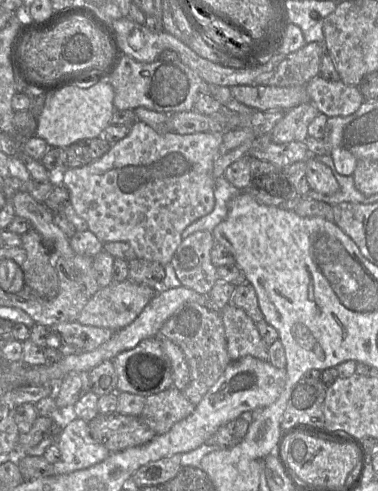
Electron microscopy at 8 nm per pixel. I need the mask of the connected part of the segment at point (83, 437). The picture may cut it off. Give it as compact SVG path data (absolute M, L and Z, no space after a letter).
M75 418L57 437L61 458L53 464L53 474L62 475L89 468L105 460L110 451L97 443L90 434L88 422Z

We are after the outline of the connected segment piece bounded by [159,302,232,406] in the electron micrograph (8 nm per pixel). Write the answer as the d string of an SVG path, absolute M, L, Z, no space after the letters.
M187 302L162 325L159 335L165 336L182 350L190 371L190 381L182 392L194 406L198 405L232 362L220 314L197 302Z

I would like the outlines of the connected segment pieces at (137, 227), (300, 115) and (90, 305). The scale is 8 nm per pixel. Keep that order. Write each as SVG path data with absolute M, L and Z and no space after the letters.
M136 121L130 129L129 134L112 144L110 150L96 161L78 168L66 168L58 176L58 182L64 185L70 194L70 204L73 206L78 216L88 224L88 229L103 243L125 242L134 250L136 257L140 259L155 261L163 267L169 263L173 254L182 241L182 232L187 226L203 216L211 213L215 206L214 188L215 179L213 177L213 165L215 156L218 154L222 143L223 134L199 132L194 134L166 133L160 134L142 121Z
M311 102L287 110L270 132L272 141L277 144L304 142L308 136L308 126L318 113L319 110Z
M130 280L100 288L81 311L77 322L114 332L129 326L153 299L158 289Z

